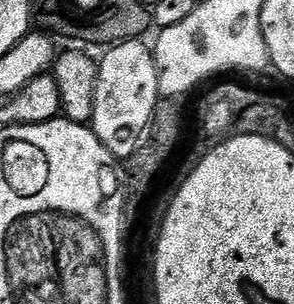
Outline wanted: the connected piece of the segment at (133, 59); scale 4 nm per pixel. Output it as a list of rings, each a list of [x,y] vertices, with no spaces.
[[[144,40],[125,41],[121,45],[114,45],[104,50],[105,58],[100,58],[97,66],[97,86],[95,87],[95,103],[93,104],[93,120],[91,128],[93,134],[101,140],[114,158],[125,159],[137,147],[141,132],[153,117],[157,109],[157,102],[161,88],[157,78],[157,64],[153,58],[153,50]]]

